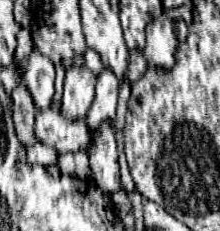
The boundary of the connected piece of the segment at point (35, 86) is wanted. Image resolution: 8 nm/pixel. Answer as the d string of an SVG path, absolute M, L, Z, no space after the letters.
M33 49L33 53L29 55L29 61L25 65L25 71L21 73L21 85L25 85L31 95L33 101L37 103L37 107L49 109L51 99L53 99L53 83L55 83L55 67L53 61L47 59L45 55L41 55L37 49Z

